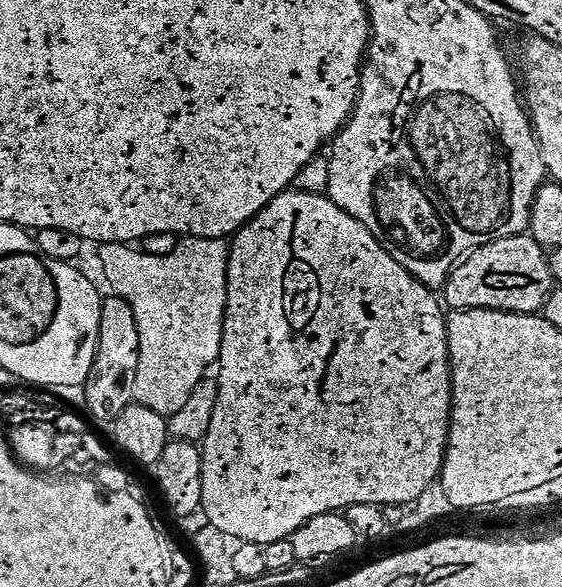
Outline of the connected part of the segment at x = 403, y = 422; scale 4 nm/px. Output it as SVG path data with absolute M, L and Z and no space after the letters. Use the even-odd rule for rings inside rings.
M287 189L278 195L260 212L251 223L247 223L230 243L230 268L226 285L226 316L224 317L224 337L222 338L222 352L218 355L216 364L216 378L220 397L216 397L216 413L212 413L212 425L208 425L208 433L200 444L202 452L203 501L201 514L206 514L205 522L211 527L220 529L220 533L228 533L242 543L255 543L267 547L269 543L284 541L298 532L312 517L332 515L345 512L346 508L354 505L374 505L383 509L387 507L404 507L413 505L429 487L439 482L442 473L442 463L446 459L446 442L450 440L450 409L454 405L454 389L450 386L450 354L448 353L448 333L446 332L446 315L443 304L433 290L424 286L419 279L404 265L400 265L390 255L384 246L383 240L374 236L375 232L365 227L356 217L352 217L336 205L325 194L313 195Z

